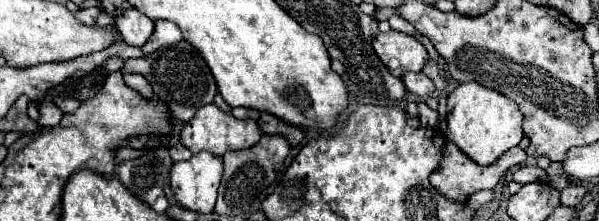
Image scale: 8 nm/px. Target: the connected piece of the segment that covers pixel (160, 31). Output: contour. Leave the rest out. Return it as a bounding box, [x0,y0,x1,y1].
[143,20,181,54]

